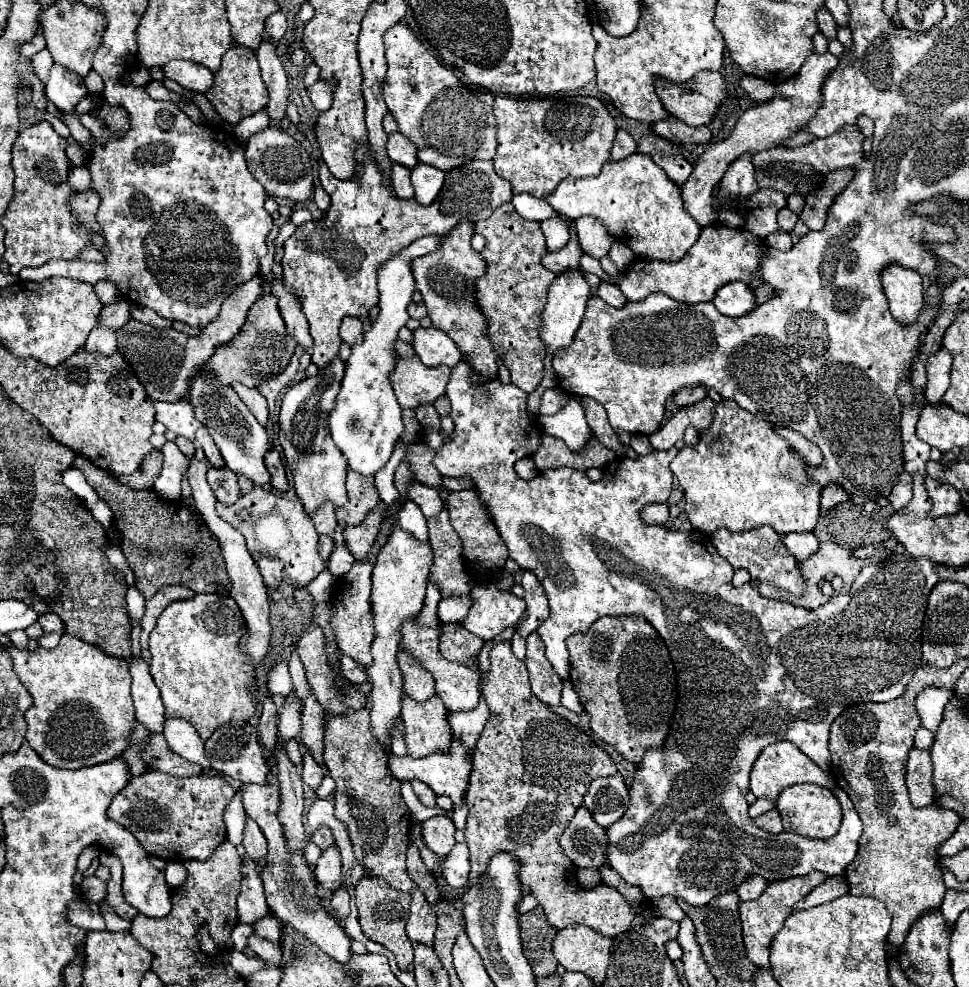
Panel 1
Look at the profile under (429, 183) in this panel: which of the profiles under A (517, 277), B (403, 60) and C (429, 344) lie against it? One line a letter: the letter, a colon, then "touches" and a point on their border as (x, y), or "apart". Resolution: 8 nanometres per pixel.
A: apart
B: touches (433, 166)
C: apart

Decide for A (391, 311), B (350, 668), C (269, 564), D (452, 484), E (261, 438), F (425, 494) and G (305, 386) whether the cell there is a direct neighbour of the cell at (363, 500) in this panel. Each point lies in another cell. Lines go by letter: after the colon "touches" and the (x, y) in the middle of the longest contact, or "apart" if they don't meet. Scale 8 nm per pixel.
A: touches (360, 472)
B: apart
C: apart
D: apart
E: apart
F: apart
G: touches (346, 490)

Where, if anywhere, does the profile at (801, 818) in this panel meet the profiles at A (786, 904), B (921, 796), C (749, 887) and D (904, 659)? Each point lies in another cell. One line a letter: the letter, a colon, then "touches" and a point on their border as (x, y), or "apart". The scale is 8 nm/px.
A: apart
B: apart
C: apart
D: touches (820, 838)

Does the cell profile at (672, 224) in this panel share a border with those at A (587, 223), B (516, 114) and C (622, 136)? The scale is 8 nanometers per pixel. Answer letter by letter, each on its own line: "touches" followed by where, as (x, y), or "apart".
A: touches (601, 222)
B: touches (577, 177)
C: touches (623, 158)

